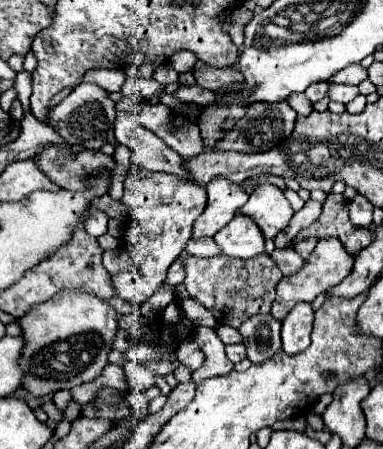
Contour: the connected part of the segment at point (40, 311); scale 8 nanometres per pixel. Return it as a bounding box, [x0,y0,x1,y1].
[19,289,119,397]

